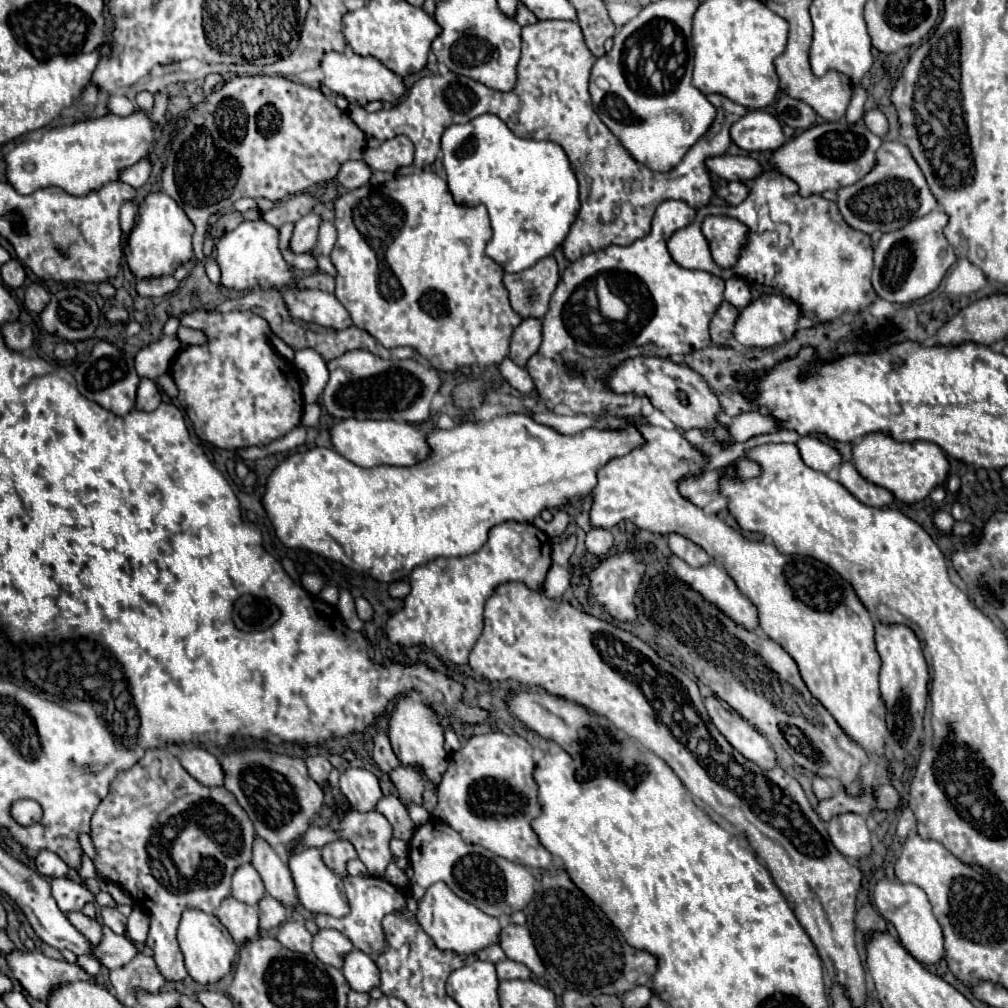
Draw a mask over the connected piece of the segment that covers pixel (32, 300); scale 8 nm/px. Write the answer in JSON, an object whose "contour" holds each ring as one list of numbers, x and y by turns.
{"contour":[[33,282,25,288,25,306,31,312,39,314,47,306,47,300,49,300,49,292,39,282]]}

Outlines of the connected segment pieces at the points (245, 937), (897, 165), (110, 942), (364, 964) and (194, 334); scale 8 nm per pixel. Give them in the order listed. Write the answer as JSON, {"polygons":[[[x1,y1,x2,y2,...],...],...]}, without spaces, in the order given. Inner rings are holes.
{"polygons":[[[227,896,215,916,229,930,235,944,245,944,259,936,259,918,255,906,247,906,233,896]],[[883,142,877,150,877,160,869,174,865,174,859,182,837,190,837,206,843,220,859,232,871,234,875,230,889,234,903,228,911,218,921,218,933,212,939,204,931,196,923,172,907,152,907,146,901,142]],[[103,926,103,940,95,946,95,956,107,968,123,968,139,954,137,946,127,936,113,934,107,926]],[[351,950,345,956,343,976,355,992,371,992,379,986,379,968,375,960,361,950]],[[181,326,181,328,179,328,179,340,183,340,185,344,205,344,205,342,207,342,207,336,205,336,205,332,201,332,201,330]]]}

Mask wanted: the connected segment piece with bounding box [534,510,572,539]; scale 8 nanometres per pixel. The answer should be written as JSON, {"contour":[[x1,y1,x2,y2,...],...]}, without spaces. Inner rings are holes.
{"contour":[[560,510,560,514,554,516,551,522,545,522,541,516,537,516,534,520,534,524,552,539,555,536,562,535,571,520,571,515,566,511]]}

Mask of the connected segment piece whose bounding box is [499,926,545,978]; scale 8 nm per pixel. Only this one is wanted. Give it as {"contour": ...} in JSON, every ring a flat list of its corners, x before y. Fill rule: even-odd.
{"contour":[[505,926,501,932,499,946,507,954,509,960,525,964,537,978,545,978,545,966,535,950,531,934,525,926]]}

